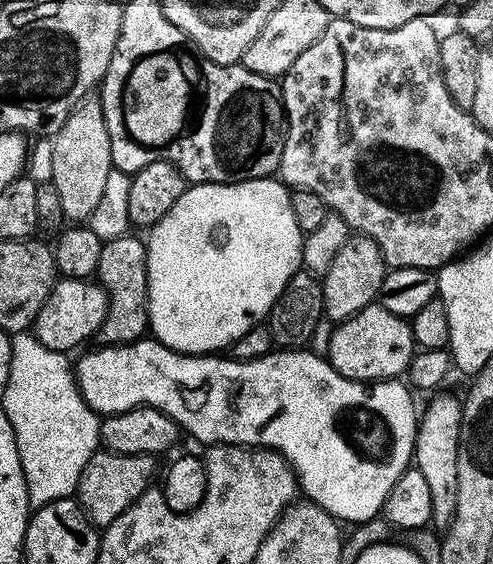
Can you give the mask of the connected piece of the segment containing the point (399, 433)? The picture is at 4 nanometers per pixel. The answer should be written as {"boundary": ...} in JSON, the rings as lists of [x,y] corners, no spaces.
{"boundary":[[[143,336],[136,342],[129,342],[123,346],[112,346],[109,344],[99,345],[99,350],[90,350],[79,362],[76,362],[76,377],[78,380],[78,391],[84,396],[84,400],[99,416],[109,416],[128,412],[137,406],[151,406],[162,410],[183,431],[186,430],[198,442],[203,442],[203,447],[211,446],[262,446],[266,450],[275,450],[276,453],[284,455],[286,462],[294,469],[294,477],[297,478],[301,493],[305,495],[314,505],[324,508],[337,518],[339,523],[359,524],[370,518],[379,517],[383,513],[386,497],[392,492],[396,480],[406,470],[411,469],[414,461],[414,445],[418,435],[419,411],[414,411],[414,398],[411,387],[402,380],[383,380],[380,382],[354,382],[337,374],[330,366],[325,357],[317,358],[309,354],[306,348],[278,348],[266,354],[263,358],[256,360],[238,361],[233,356],[199,356],[196,354],[179,354],[177,350],[168,348],[163,342],[159,342],[150,336]]]}

